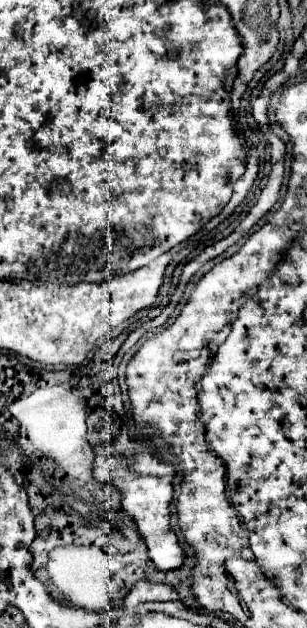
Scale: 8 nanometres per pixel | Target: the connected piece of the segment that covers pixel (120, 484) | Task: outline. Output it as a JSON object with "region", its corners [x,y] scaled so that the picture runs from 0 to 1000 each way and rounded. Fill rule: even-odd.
{"region":[[[384,736],[384,745],[358,752],[319,752],[319,768],[345,771],[345,764],[371,764],[371,777],[397,787],[397,812],[436,825],[450,850],[469,857],[482,869],[482,889],[502,895],[515,908],[573,908],[599,895],[599,879],[573,863],[573,854],[554,847],[554,796],[560,796],[560,758],[404,758],[404,736]]]}

